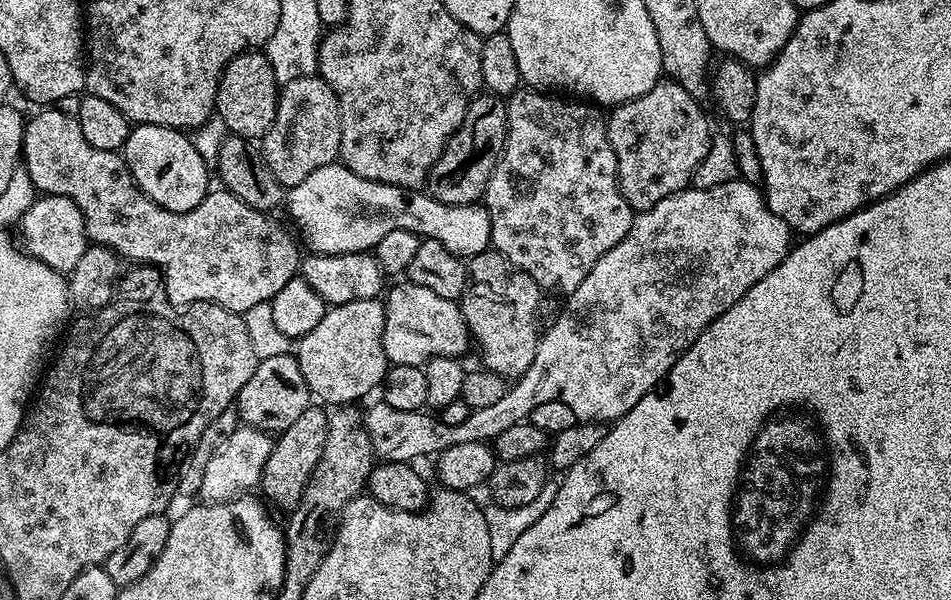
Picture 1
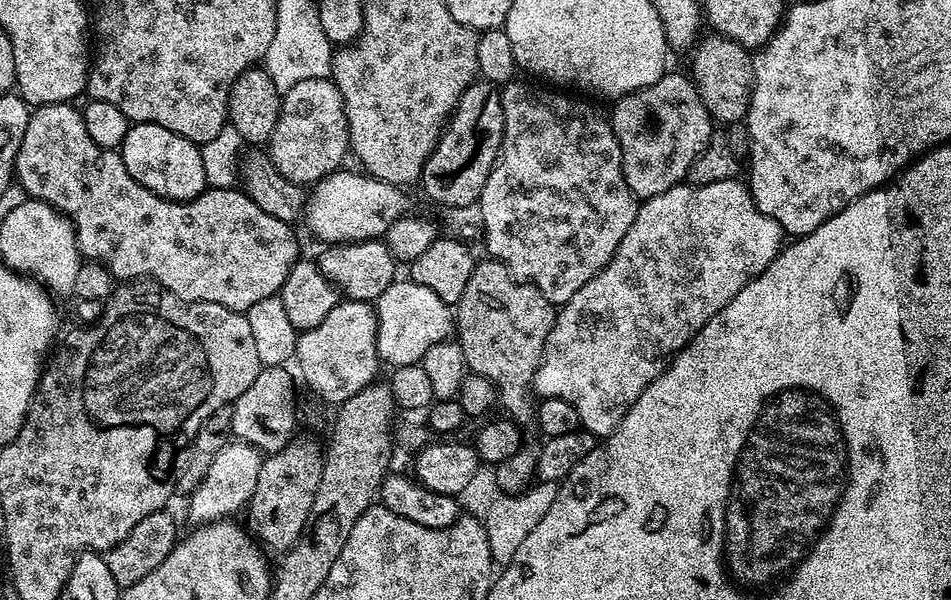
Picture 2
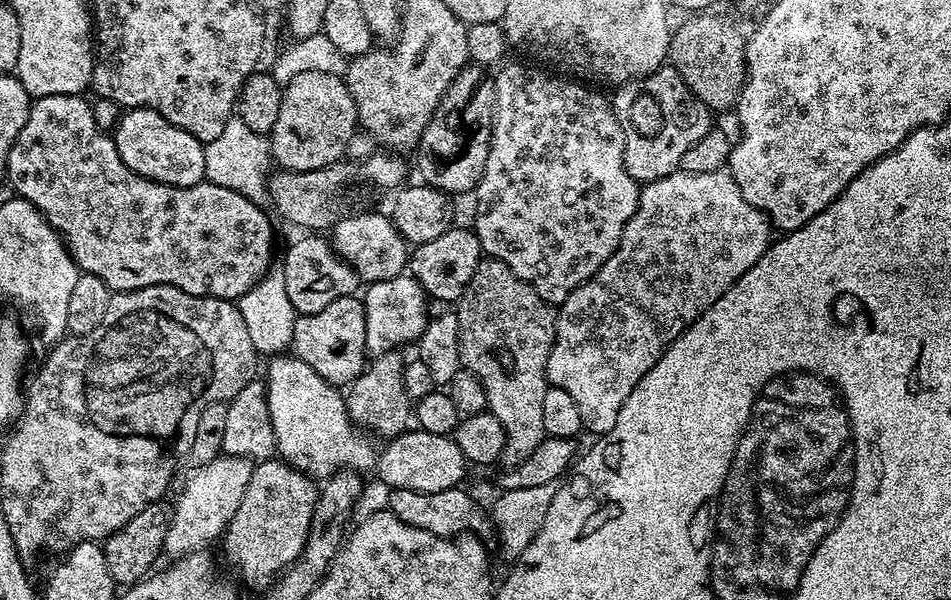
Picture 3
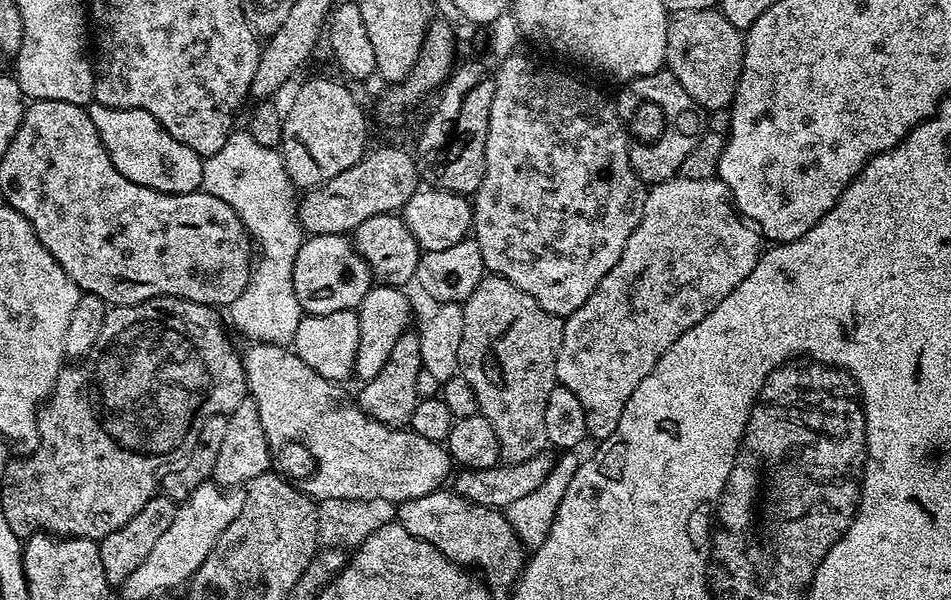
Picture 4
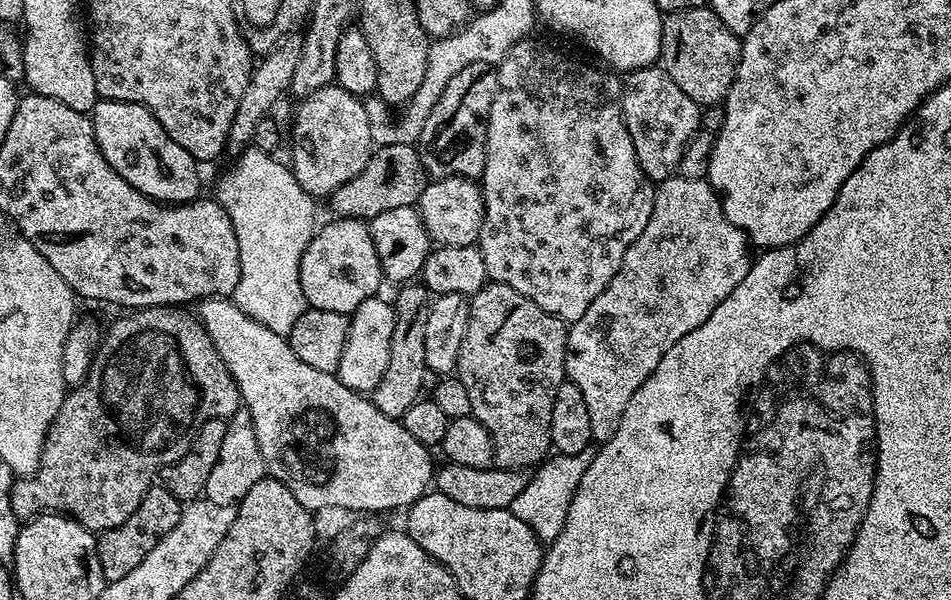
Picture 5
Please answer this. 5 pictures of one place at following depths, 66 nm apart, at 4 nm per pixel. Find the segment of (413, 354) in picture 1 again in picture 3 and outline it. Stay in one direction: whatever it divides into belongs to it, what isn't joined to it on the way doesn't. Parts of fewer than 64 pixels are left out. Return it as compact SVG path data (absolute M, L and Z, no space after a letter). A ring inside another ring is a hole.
M405 274L392 278L390 282L367 285L368 293L362 296L366 314L366 346L368 356L375 358L387 352L403 349L403 344L419 341L430 321L429 301L420 290L420 285ZM428 303L428 304L427 304Z

